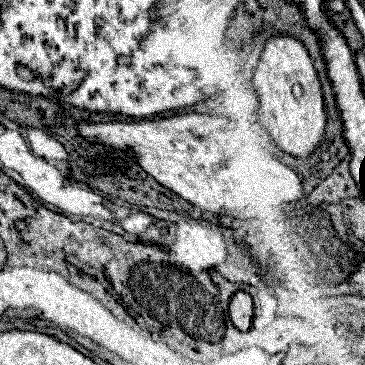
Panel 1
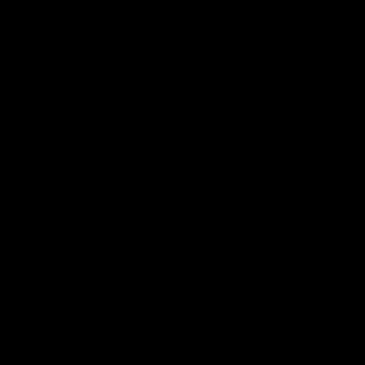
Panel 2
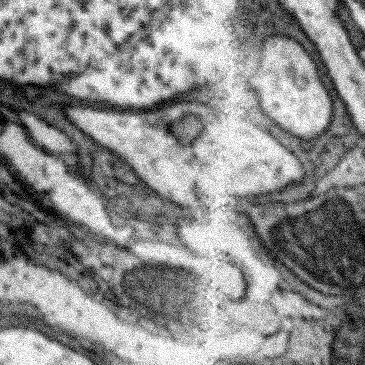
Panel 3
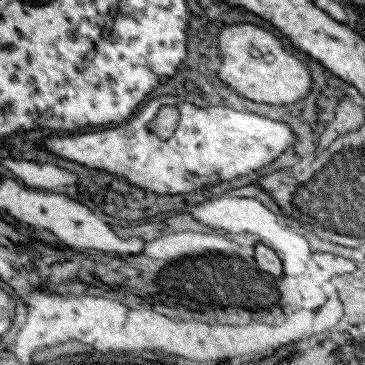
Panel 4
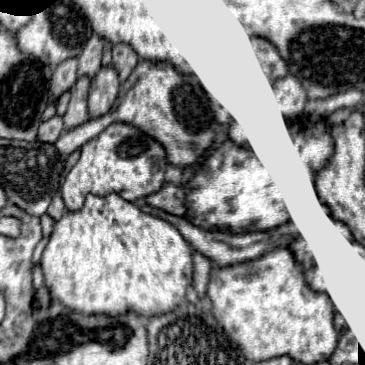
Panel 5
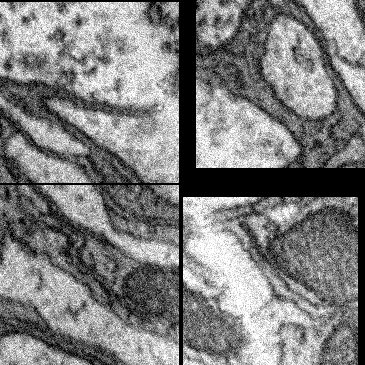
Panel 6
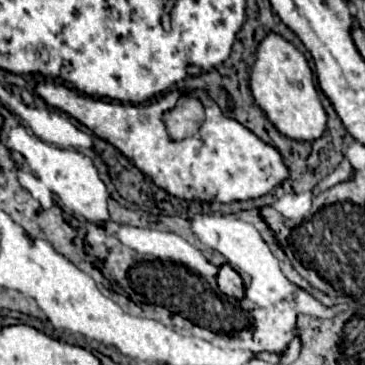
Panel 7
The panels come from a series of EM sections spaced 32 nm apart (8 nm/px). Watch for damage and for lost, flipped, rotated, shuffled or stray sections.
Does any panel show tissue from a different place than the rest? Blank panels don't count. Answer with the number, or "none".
5

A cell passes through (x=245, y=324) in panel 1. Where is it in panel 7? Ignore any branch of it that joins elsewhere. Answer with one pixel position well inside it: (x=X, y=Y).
(x=229, y=282)

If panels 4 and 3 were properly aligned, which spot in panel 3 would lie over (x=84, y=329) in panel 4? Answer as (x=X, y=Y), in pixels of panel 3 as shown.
(x=44, y=298)

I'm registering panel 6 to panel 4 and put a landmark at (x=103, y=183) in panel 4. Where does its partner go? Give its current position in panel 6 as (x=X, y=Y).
(x=110, y=165)

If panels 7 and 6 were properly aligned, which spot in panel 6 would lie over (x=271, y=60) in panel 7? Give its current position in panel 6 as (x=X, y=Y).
(x=280, y=37)

